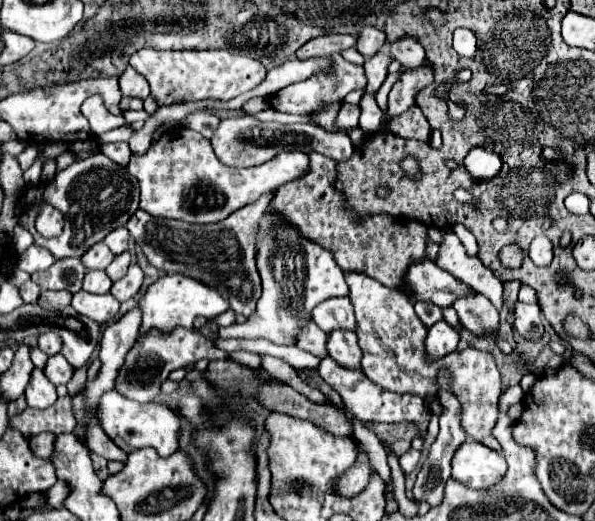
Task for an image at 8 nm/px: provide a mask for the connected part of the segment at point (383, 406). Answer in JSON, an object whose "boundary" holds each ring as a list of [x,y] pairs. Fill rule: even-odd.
{"boundary":[[[327,357],[321,361],[318,366],[318,374],[327,382],[341,397],[343,397],[343,405],[345,409],[357,417],[359,421],[379,421],[379,423],[411,423],[419,429],[417,437],[425,437],[427,435],[427,425],[431,419],[431,413],[425,407],[425,401],[417,395],[409,395],[409,393],[391,393],[385,391],[373,383],[369,383],[369,379],[365,379],[362,370],[351,371],[345,369],[331,358]]]}

